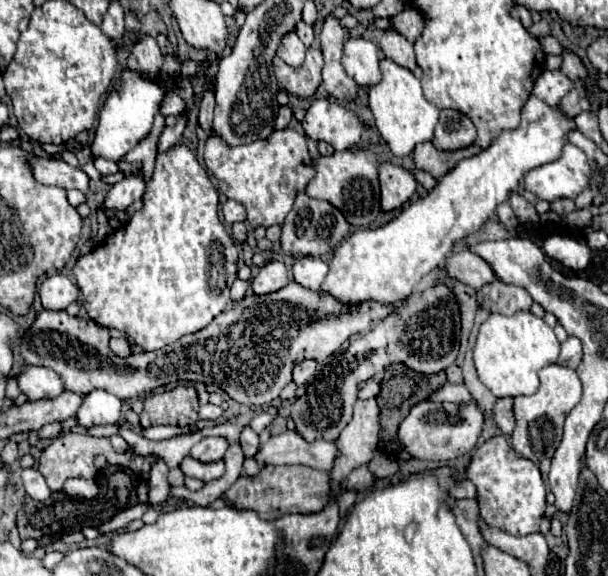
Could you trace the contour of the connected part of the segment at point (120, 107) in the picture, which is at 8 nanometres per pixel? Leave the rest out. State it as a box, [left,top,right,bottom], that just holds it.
[91,70,165,164]

